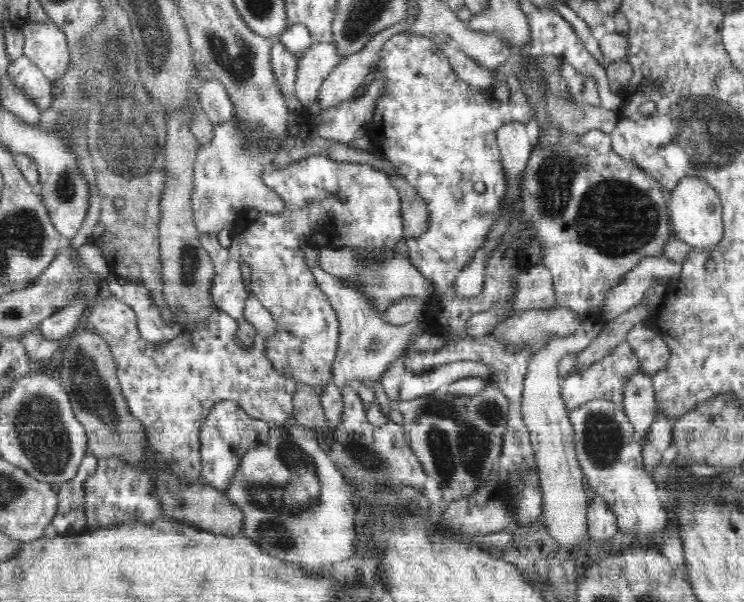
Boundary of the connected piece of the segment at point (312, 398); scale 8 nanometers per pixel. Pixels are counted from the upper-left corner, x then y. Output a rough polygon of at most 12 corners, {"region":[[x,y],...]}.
{"region":[[300,383],[296,424],[316,430],[327,421],[317,388]]}

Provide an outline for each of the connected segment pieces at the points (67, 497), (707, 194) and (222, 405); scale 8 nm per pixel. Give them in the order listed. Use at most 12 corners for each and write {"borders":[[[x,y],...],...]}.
{"borders":[[[86,454],[72,480],[60,484],[55,535],[74,536],[86,529],[85,482],[98,457]],[[680,178],[667,207],[676,237],[713,249],[723,208],[707,180]],[[216,403],[200,431],[201,478],[226,495],[270,424]]]}

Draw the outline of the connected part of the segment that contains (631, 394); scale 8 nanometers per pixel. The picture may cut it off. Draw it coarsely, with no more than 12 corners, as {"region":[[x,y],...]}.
{"region":[[632,374],[621,408],[641,443],[656,418],[651,375]]}

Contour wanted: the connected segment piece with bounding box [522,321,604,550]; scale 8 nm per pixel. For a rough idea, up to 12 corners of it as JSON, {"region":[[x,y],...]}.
{"region":[[589,321],[538,344],[524,376],[548,535],[589,538],[589,498],[558,363],[603,328]]}

